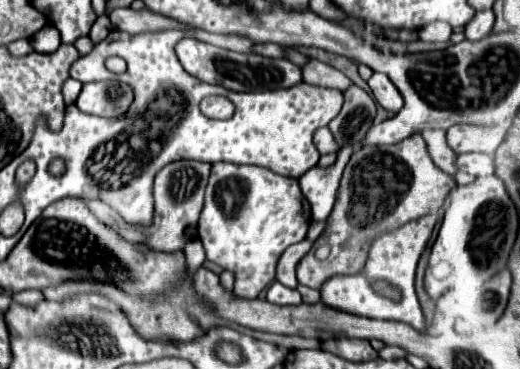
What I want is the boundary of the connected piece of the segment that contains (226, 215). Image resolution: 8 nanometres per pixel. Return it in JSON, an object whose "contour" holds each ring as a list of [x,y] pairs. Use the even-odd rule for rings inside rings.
{"contour":[[[214,163],[210,181],[206,187],[206,203],[198,221],[198,237],[204,243],[208,261],[218,263],[224,269],[234,271],[236,283],[234,291],[244,299],[254,299],[264,287],[276,279],[276,265],[280,255],[294,243],[306,237],[310,225],[310,203],[298,187],[298,179],[282,177],[266,167],[256,165],[234,165],[234,163]]]}

